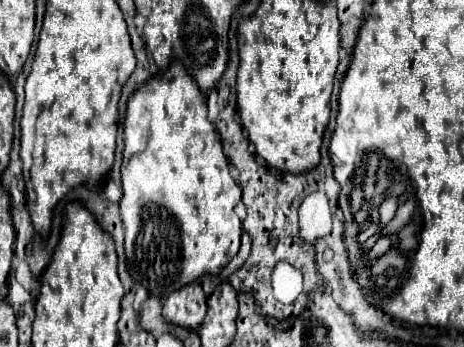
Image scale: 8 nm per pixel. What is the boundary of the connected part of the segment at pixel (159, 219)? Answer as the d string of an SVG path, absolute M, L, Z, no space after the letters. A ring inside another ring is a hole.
M179 60L172 61L166 71L137 89L127 103L121 181L123 199L119 209L125 227L127 269L151 295L165 299L169 293L199 281L207 273L217 275L237 255L241 221L235 215L235 205L241 199L241 189L229 173L221 139L207 119L205 97Z

